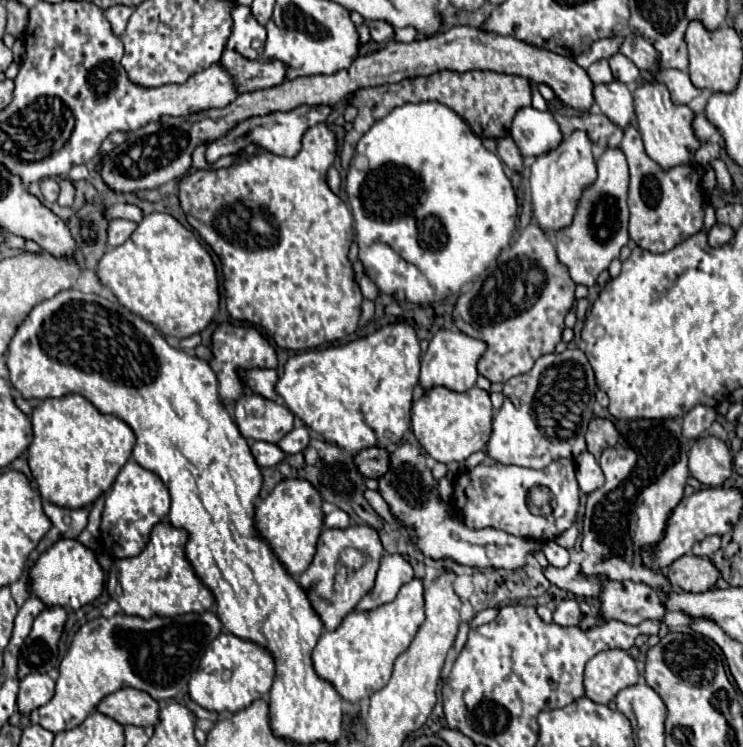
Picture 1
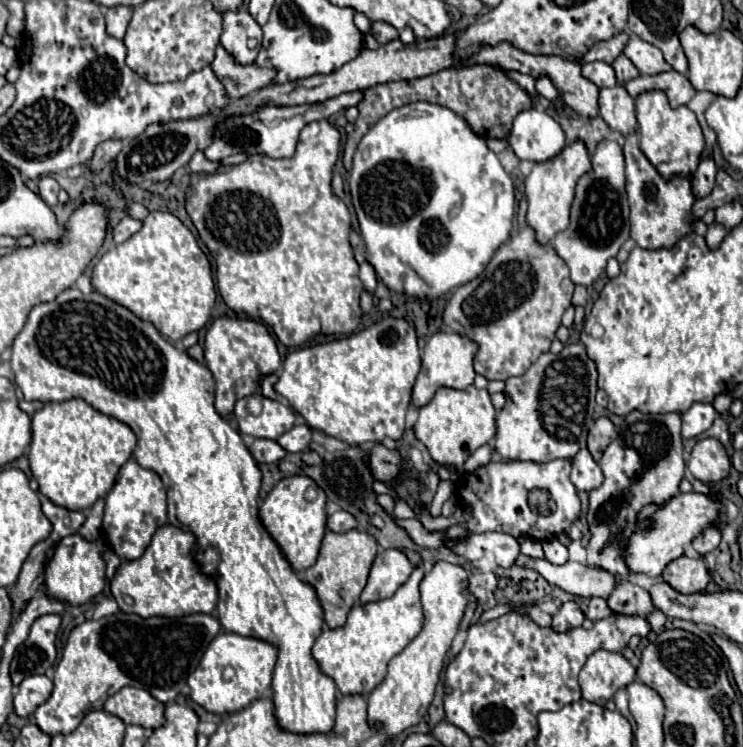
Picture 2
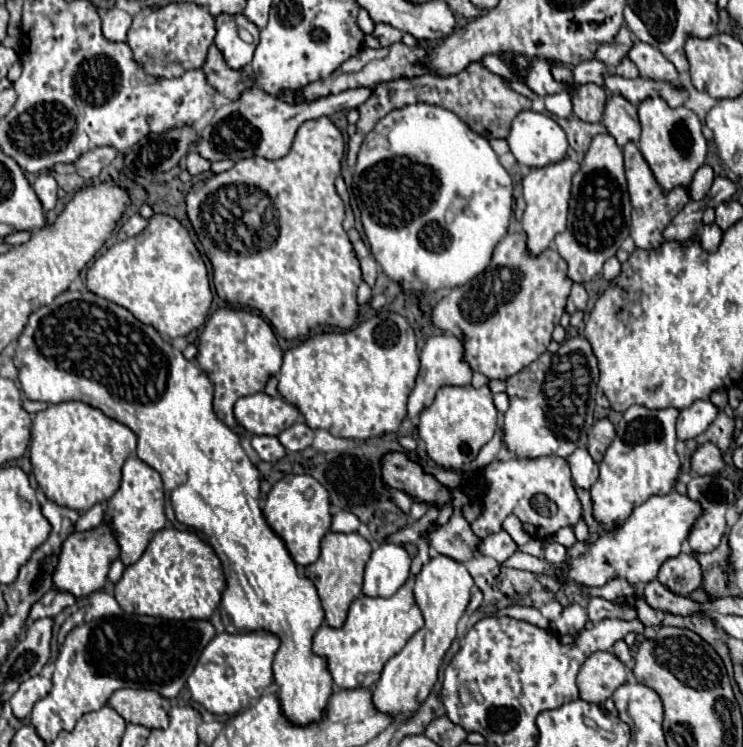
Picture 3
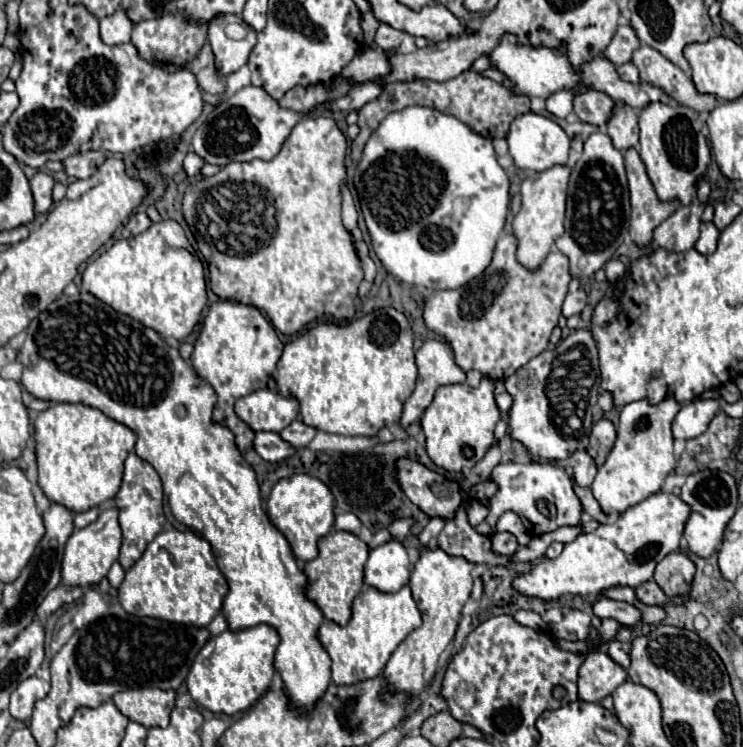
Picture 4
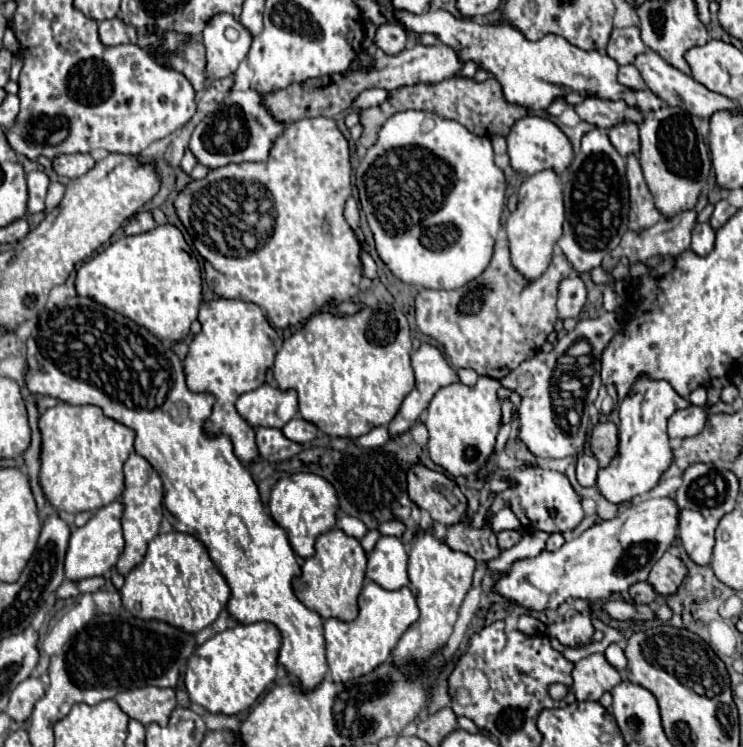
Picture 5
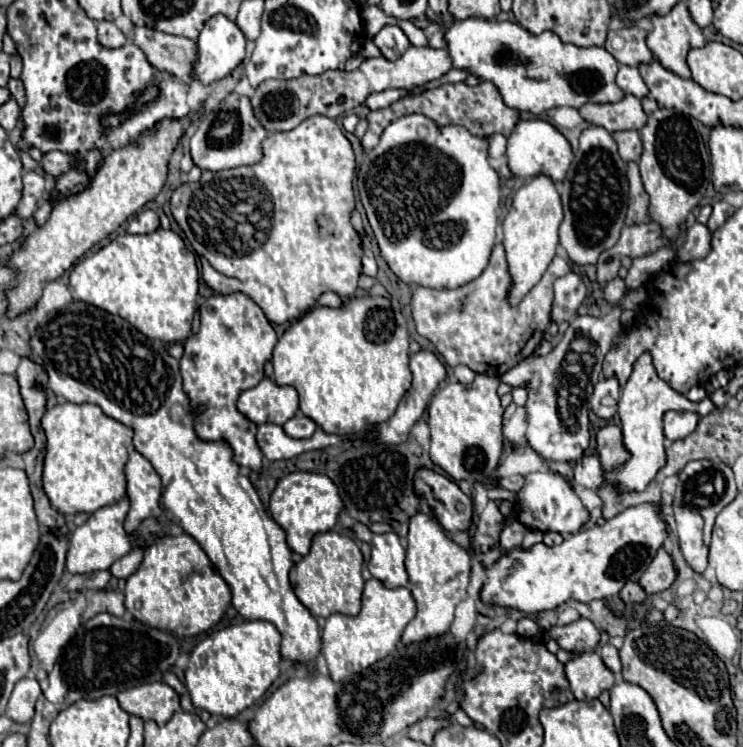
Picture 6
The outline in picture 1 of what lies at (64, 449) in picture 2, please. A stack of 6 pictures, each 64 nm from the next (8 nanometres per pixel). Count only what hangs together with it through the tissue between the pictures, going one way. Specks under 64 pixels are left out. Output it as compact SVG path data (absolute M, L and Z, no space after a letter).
M80 394L42 400L32 416L34 440L28 448L28 464L44 500L62 508L84 508L104 494L128 462L134 448L134 432L116 416L102 414Z

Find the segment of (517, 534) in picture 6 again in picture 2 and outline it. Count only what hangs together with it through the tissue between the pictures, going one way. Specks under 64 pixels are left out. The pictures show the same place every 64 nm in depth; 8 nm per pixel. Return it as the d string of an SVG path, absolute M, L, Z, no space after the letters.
M442 530L442 542L448 550L452 550L456 556L464 560L480 560L486 554L490 554L502 568L514 566L516 558L520 556L520 542L504 532L468 534L462 540L454 540Z

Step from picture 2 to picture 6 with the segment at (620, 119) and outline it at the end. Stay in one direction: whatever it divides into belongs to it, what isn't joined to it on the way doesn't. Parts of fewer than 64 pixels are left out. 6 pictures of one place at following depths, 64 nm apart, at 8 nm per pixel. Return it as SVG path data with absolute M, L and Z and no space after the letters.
M618 130L618 132L612 132L612 138L618 144L618 152L620 152L622 160L626 160L626 162L640 160L642 140L640 140L640 134L636 130Z

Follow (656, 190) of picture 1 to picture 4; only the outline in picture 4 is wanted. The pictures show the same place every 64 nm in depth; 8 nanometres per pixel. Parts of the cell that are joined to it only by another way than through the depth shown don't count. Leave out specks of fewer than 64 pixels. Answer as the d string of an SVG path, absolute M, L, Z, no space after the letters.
M628 148L624 152L624 162L631 204L629 233L634 244L646 248L652 244L654 230L678 210L680 200L662 202L656 196L656 190L648 178L646 166L636 148Z

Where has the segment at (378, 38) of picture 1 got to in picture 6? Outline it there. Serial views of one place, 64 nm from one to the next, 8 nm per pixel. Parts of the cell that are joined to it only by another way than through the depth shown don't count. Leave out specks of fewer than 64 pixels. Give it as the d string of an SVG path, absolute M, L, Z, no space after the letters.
M384 26L374 36L374 44L384 56L388 56L388 60L396 60L396 56L400 56L400 52L404 52L410 46L410 40L398 26Z

